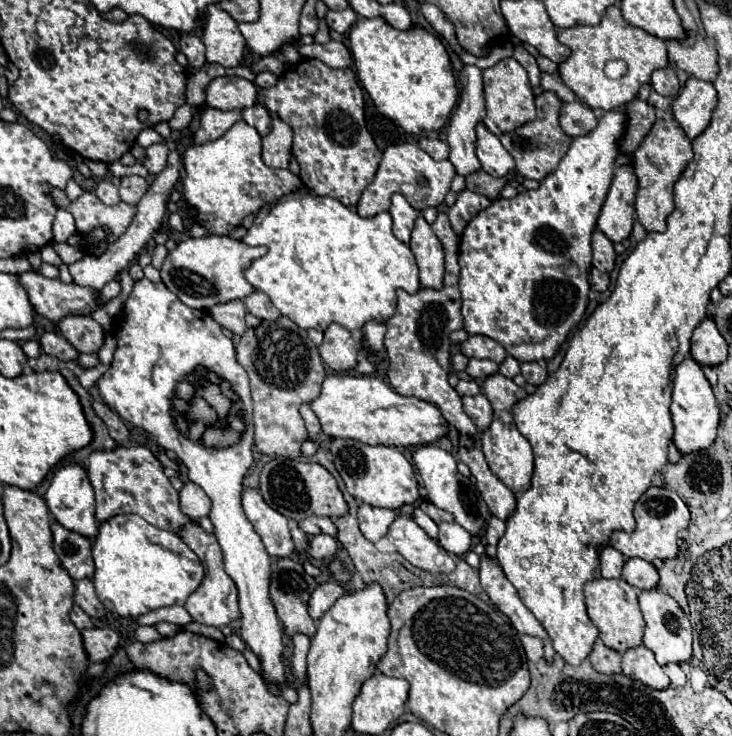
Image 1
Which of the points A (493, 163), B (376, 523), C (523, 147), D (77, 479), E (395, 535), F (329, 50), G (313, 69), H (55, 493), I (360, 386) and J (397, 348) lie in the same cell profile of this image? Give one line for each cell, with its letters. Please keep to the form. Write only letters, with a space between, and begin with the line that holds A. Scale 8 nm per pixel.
A
B
C
D H
E
F
G
I
J

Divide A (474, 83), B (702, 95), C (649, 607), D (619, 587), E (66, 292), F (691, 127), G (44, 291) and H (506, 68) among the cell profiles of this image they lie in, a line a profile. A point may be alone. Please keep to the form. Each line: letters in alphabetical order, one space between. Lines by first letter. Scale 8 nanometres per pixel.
A
B F
C
D
E G
H

